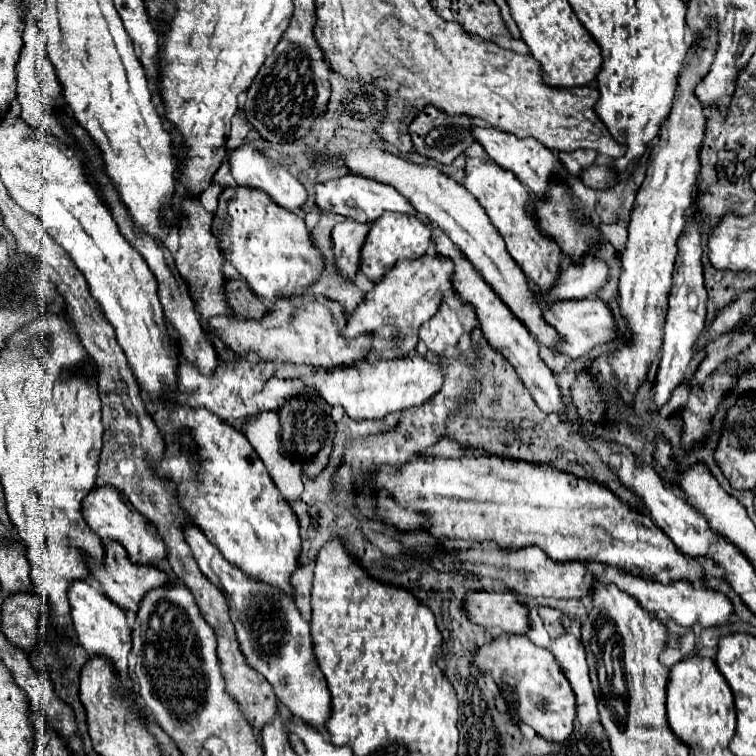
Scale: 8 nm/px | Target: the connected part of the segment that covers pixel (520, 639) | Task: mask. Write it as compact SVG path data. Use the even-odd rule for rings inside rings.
M499 636L491 644L479 648L477 666L481 670L491 670L495 682L509 684L517 692L517 712L521 722L529 724L539 736L551 742L563 742L573 732L573 722L577 718L577 702L575 692L555 662L553 654L537 644L533 644L527 636ZM541 698L541 704L535 704Z

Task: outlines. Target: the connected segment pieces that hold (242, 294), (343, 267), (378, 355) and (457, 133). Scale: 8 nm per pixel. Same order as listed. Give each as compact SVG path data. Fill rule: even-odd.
M243 278L229 280L227 298L237 316L241 314L243 318L263 318L263 314L267 314L267 306L259 298L255 298Z
M345 220L341 224L335 224L333 228L333 246L335 246L335 258L341 274L347 278L355 278L355 272L359 268L361 248L367 240L367 234L371 230L369 226L363 226L363 222L351 222Z
M425 254L417 260L399 260L385 278L365 294L363 304L349 316L343 336L353 338L359 334L373 334L373 356L369 356L367 362L395 360L413 354L419 340L419 326L437 312L445 290L451 288L451 274L451 262L437 254Z
M425 106L409 124L409 134L417 154L433 158L441 164L453 164L453 160L475 142L475 138L471 138L471 126L471 116L451 116L443 114L443 110L435 106Z

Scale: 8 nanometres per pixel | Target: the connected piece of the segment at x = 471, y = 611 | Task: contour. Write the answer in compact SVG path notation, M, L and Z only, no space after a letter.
M469 592L465 610L471 622L485 628L497 626L507 634L527 634L531 630L529 608L509 592Z

